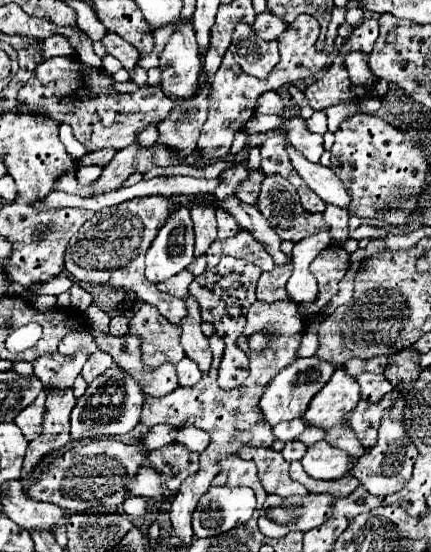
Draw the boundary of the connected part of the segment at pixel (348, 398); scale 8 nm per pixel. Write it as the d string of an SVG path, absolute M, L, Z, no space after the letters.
M337 368L331 380L321 388L321 392L309 402L309 410L305 412L305 422L309 426L325 430L325 442L337 446L345 452L351 452L351 444L343 444L349 440L347 428L333 428L345 424L345 414L353 410L359 402L359 384L351 378L343 368Z

